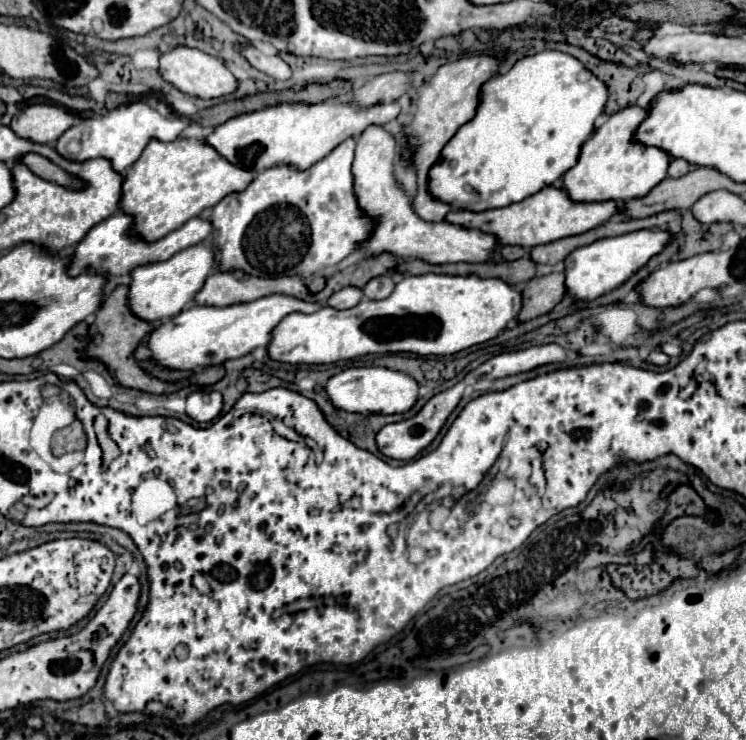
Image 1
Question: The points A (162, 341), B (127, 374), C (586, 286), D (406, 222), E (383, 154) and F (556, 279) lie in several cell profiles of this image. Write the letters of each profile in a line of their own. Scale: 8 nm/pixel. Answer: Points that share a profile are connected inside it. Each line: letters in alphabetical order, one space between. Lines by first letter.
A
B
C
D E
F

